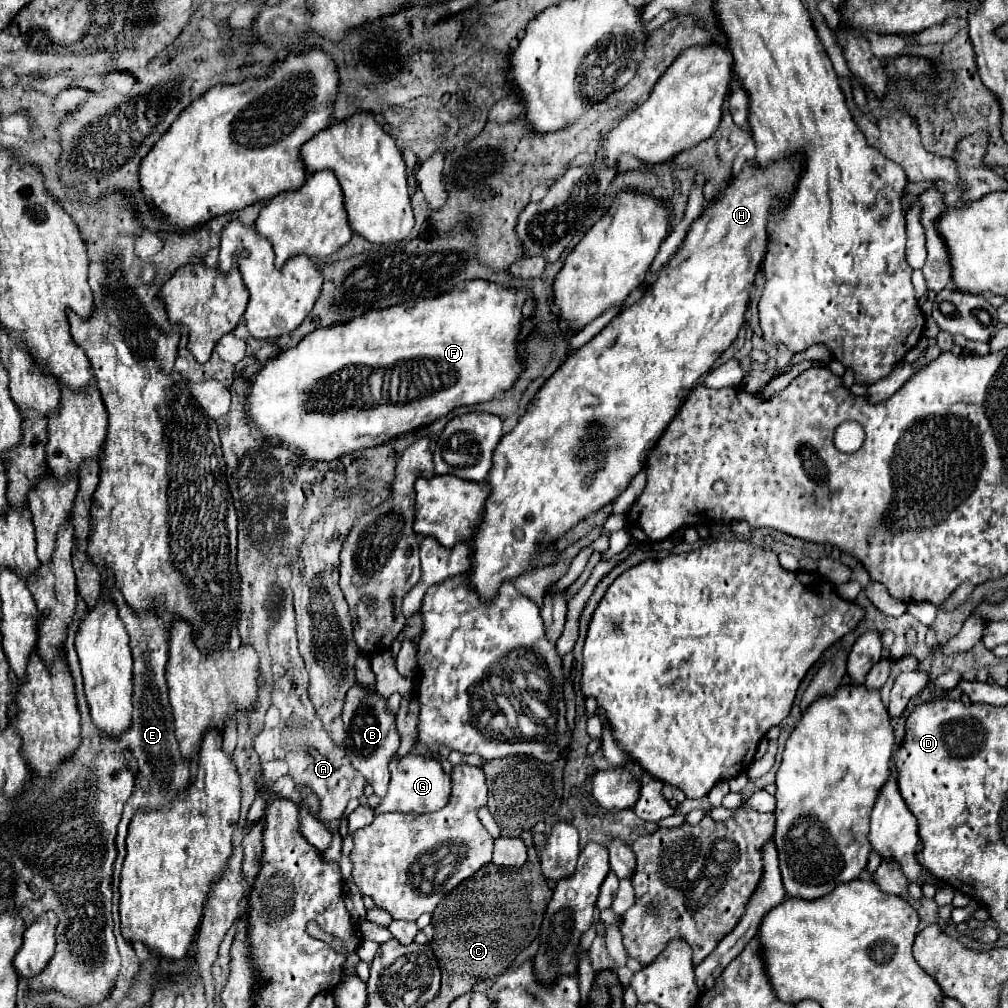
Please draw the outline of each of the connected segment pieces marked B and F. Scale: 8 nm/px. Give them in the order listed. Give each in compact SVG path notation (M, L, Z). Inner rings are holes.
M355 683L345 697L345 707L341 715L347 731L345 751L351 759L353 767L361 771L367 783L373 788L374 794L380 799L387 793L390 772L387 769L391 755L399 749L399 733L395 727L395 715L387 709L387 699L377 693L377 689L369 689L363 683Z
M475 279L475 281L467 281L467 283L459 283L455 289L433 297L433 299L423 299L419 301L419 305L395 305L395 307L387 307L383 311L369 311L367 315L353 319L345 325L335 325L335 327L327 327L327 329L315 329L313 333L309 333L307 337L303 337L299 341L297 347L283 351L281 355L269 359L265 363L265 367L255 375L255 379L251 381L251 389L247 395L247 415L249 419L257 425L257 429L275 439L275 443L283 443L285 447L291 447L305 459L317 459L317 461L333 461L337 457L341 457L343 453L351 453L351 451L359 451L359 449L367 449L367 447L375 447L375 445L383 445L385 441L399 437L403 433L415 431L423 425L433 423L439 417L445 417L449 411L453 411L459 405L475 405L475 403L483 403L483 401L491 401L497 393L505 393L513 387L513 383L519 379L521 371L525 369L523 365L523 357L517 351L519 345L519 335L521 335L521 321L523 321L523 303L527 301L527 293L521 289L507 289L501 287L499 283L493 281L485 281L485 279Z

